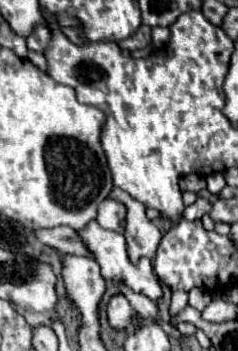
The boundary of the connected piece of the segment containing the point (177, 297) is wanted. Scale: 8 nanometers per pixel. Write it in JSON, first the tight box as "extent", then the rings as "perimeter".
{"extent":[169,291,187,315],"perimeter":[[[173,291],[171,295],[171,305],[169,305],[169,313],[177,315],[187,307],[187,293],[185,291]]]}

